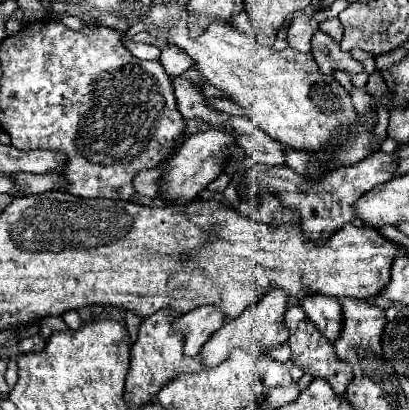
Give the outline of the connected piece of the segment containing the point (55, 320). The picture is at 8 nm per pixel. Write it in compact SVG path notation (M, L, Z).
M44 317L42 321L40 321L40 335L44 337L44 339L48 339L54 331L58 331L58 329L66 329L66 323L62 321L62 317Z

